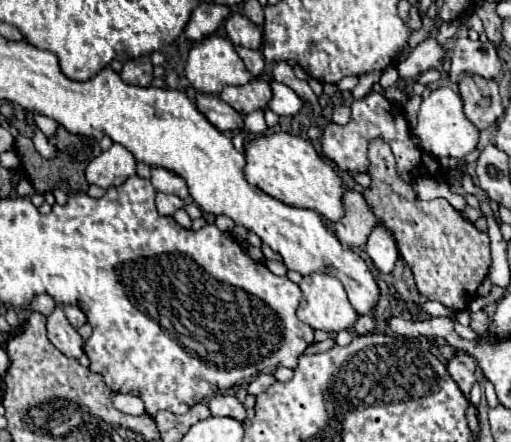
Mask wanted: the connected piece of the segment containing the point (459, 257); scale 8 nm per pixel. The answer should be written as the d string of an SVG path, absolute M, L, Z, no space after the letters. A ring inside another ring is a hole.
M374 139L368 147L372 187L364 191L364 199L378 223L384 225L400 251L400 257L410 265L418 291L432 301L442 303L450 311L464 311L478 295L480 283L490 267L490 239L446 201L416 199L412 185L404 183L396 173L394 155L382 139Z

